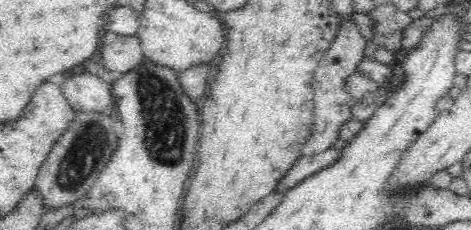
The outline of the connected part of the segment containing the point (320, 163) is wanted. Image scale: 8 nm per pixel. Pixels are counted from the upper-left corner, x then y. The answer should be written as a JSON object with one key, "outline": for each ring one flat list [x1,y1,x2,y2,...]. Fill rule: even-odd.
{"outline":[[338,146,328,148,320,154,314,154,314,156,302,155,292,166,290,170,287,170,282,176,282,180,274,186,274,191,284,192,290,190,296,184,300,184,302,180,310,178,312,174,332,166,332,162,336,162,340,158,340,150]]}

